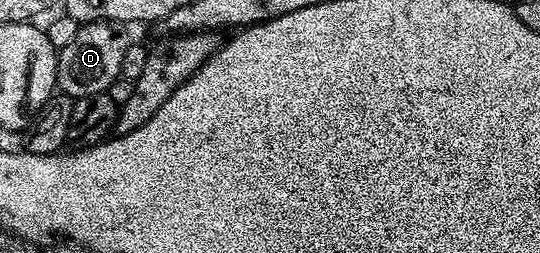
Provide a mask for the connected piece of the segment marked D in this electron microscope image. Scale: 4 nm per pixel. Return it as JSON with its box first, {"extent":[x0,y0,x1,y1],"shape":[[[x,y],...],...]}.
{"extent":[57,20,129,100],"shape":[[[98,20],[78,25],[75,40],[60,47],[57,55],[57,90],[76,100],[83,96],[106,93],[116,78],[122,77],[129,38],[124,25]]]}

